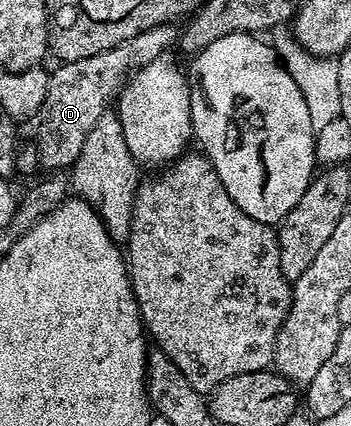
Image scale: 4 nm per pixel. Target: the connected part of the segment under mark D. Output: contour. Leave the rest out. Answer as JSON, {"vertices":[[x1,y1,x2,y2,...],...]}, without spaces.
{"vertices":[[174,23,153,26,153,30,145,30,137,34,137,38,129,38,101,54,60,63,59,69,49,75,49,90,37,117,40,122,37,136,40,165,44,169,51,168,47,170,70,169,81,154,81,146,85,146,89,130,93,130,103,113,112,107,129,77,141,66,153,62,153,58,164,55,170,49,167,47,170,44,172,47,180,35,180,29]]}

